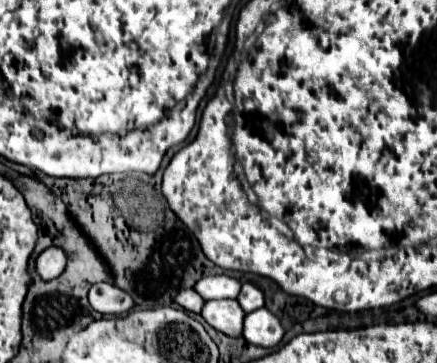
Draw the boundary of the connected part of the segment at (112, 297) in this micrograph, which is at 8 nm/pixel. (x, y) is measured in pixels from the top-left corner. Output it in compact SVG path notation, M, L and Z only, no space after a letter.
M109 282L91 286L89 302L91 302L93 310L97 310L101 314L111 314L111 316L129 312L135 306L133 298L127 292L123 292L121 288L117 288L115 284L109 284Z

